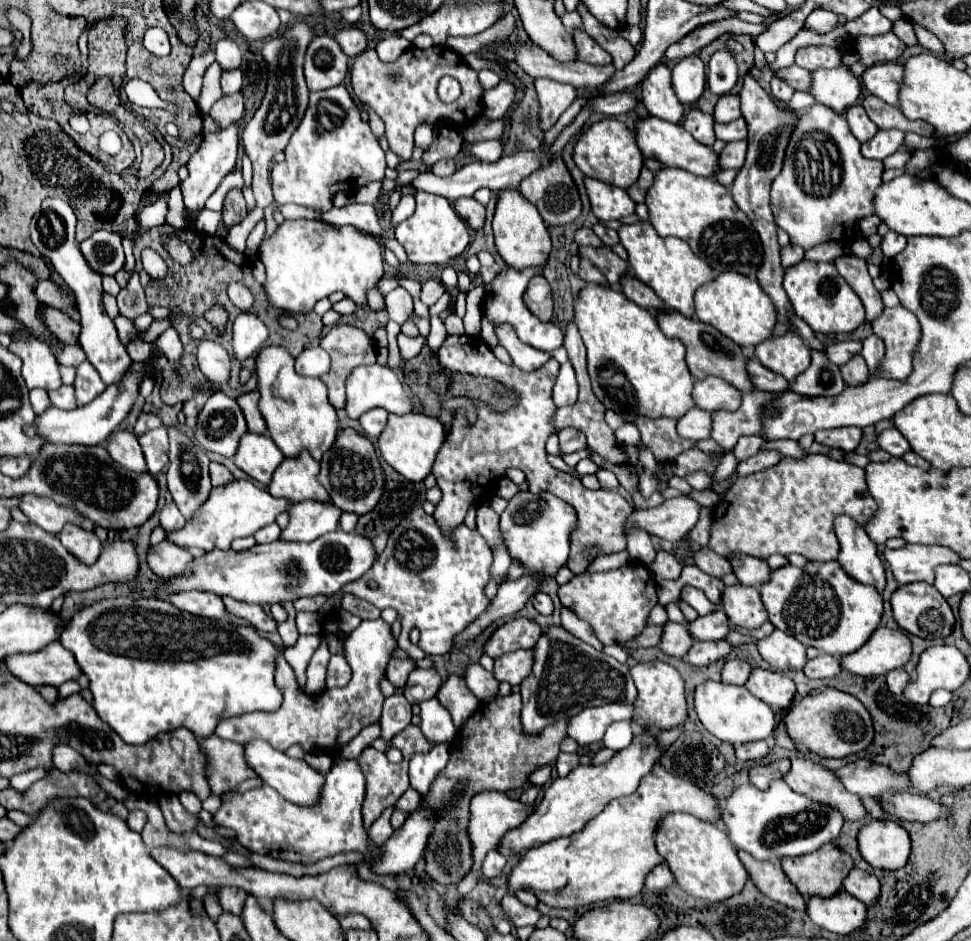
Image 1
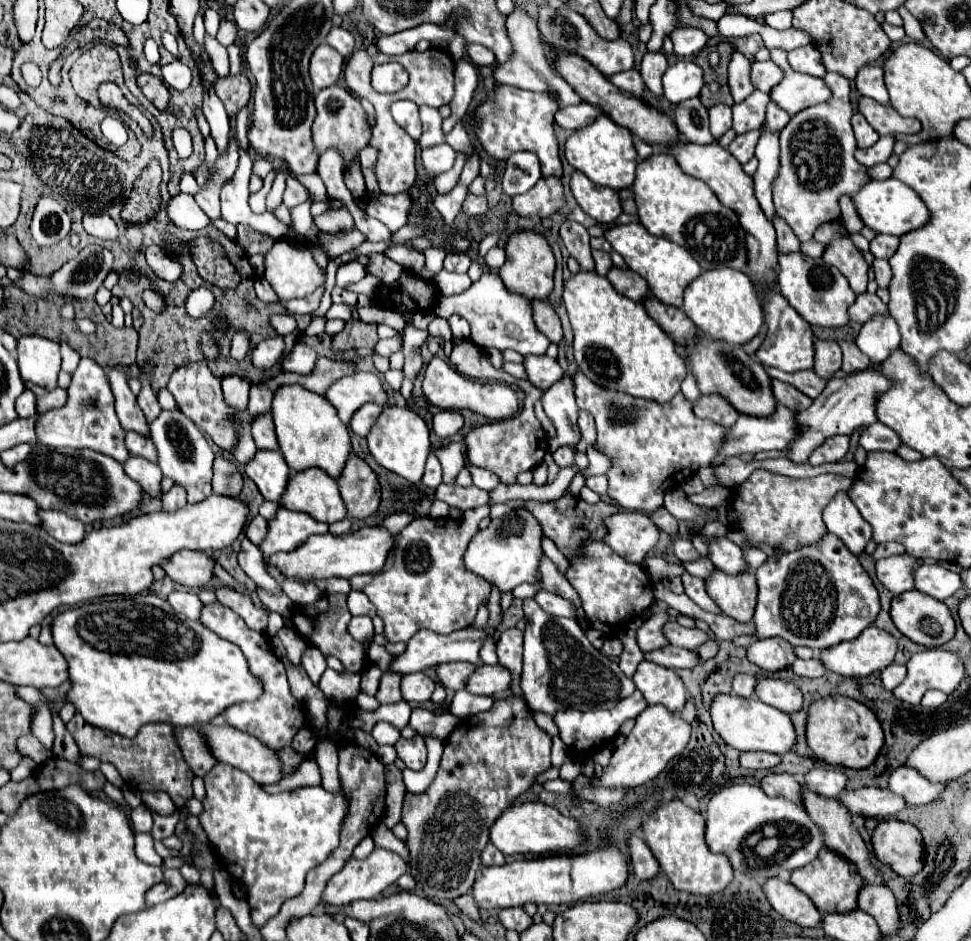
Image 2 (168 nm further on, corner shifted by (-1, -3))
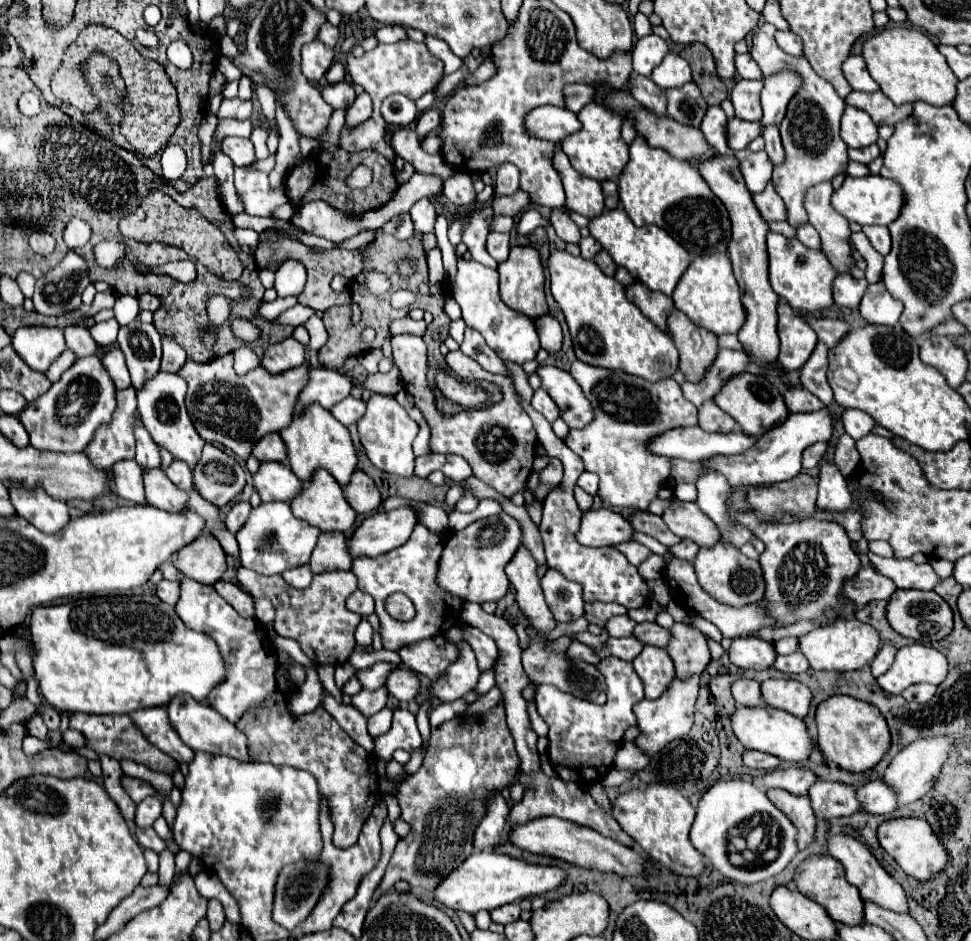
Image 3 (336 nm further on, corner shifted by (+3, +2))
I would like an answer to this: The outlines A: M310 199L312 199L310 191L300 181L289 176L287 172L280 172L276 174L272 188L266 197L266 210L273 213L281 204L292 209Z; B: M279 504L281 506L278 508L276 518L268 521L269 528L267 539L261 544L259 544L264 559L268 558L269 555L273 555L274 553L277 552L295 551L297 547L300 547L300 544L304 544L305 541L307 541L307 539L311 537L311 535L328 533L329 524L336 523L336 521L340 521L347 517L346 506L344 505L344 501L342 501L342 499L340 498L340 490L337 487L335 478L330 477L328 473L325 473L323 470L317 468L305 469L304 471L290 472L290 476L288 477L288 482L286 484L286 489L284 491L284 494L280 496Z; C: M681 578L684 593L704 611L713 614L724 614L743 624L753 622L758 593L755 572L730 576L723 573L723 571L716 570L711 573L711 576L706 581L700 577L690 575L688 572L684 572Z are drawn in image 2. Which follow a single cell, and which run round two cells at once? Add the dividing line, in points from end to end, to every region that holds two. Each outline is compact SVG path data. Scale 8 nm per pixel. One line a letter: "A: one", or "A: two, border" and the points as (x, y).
A: two, border (288, 176), (284, 181), (283, 203)
B: two, border (281, 506), (290, 510), (307, 512), (314, 518), (328, 524)
C: two, border (705, 581), (704, 588), (721, 613)

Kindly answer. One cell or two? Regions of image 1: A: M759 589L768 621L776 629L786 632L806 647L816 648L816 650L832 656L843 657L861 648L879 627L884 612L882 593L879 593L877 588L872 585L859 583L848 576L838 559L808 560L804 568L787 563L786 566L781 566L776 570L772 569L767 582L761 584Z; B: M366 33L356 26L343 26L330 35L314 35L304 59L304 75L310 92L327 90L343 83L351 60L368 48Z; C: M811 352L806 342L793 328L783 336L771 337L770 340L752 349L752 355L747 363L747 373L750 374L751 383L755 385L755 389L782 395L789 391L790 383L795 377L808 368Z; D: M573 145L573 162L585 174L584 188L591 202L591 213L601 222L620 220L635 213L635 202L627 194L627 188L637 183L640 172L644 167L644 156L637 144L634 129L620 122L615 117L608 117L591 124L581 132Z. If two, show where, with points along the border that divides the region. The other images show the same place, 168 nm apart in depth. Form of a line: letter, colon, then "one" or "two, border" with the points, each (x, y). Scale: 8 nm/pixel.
A: one
B: two, border (332, 33), (333, 39), (350, 60)
C: two, border (751, 355), (772, 371), (776, 371), (789, 383)
D: two, border (586, 177), (594, 177), (605, 183), (626, 189)

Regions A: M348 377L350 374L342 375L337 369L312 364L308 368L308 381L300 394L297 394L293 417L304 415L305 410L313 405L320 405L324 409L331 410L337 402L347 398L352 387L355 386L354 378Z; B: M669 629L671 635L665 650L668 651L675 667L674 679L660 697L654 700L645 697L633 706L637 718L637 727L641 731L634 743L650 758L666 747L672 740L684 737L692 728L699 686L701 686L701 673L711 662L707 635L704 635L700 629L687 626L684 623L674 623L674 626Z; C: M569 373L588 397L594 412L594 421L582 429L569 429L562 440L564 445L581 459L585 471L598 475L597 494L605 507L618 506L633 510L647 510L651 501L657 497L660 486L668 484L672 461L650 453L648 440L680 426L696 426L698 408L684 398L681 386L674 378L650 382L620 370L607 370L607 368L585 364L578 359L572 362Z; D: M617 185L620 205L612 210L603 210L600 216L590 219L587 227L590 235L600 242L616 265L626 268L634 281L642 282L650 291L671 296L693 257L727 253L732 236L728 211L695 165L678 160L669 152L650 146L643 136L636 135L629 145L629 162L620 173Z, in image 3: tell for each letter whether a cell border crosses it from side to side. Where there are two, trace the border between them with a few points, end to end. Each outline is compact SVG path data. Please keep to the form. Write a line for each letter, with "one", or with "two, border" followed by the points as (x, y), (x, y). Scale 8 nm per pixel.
A: one
B: two, border (700, 673), (696, 672), (684, 678), (677, 674), (675, 675)
C: one
D: two, border (620, 204), (636, 225), (651, 223), (662, 227), (691, 258)

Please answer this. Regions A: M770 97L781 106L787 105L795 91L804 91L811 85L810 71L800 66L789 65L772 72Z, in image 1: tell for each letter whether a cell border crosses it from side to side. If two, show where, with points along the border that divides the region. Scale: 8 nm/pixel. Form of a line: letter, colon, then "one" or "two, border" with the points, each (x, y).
A: two, border (772, 77), (781, 77), (796, 90)

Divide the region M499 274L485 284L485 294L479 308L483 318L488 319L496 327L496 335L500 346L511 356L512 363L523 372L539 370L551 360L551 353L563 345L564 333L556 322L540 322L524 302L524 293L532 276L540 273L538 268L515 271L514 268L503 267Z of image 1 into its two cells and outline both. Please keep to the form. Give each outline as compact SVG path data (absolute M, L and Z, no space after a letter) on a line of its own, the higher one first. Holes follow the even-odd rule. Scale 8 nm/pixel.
M503 267L498 270L499 274L485 284L485 294L479 308L483 318L488 319L492 326L509 325L513 327L514 335L524 344L529 344L542 352L553 353L556 348L563 345L564 333L559 329L556 322L540 322L534 316L524 302L524 293L532 276L540 273L538 268L528 268L527 270L515 271L514 268Z
M509 325L496 327L496 335L500 346L511 356L512 363L523 372L533 372L539 370L543 365L551 360L551 353L542 352L524 344L514 335L513 327Z

